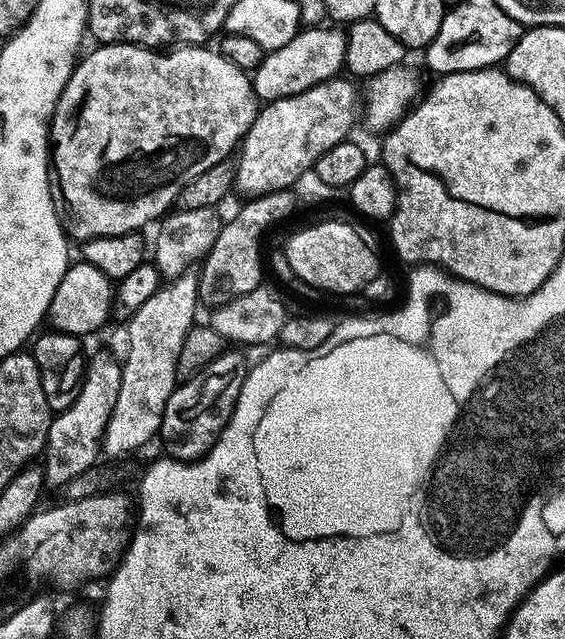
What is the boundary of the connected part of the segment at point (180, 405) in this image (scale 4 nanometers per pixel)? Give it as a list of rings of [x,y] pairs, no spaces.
[[[226,348],[221,355],[211,364],[207,364],[191,378],[186,378],[180,384],[174,386],[173,394],[167,400],[167,408],[163,412],[159,438],[165,441],[168,457],[175,458],[179,462],[195,462],[205,457],[209,450],[219,440],[223,428],[231,420],[233,410],[243,388],[243,380],[249,374],[250,359],[245,359],[237,348]]]

